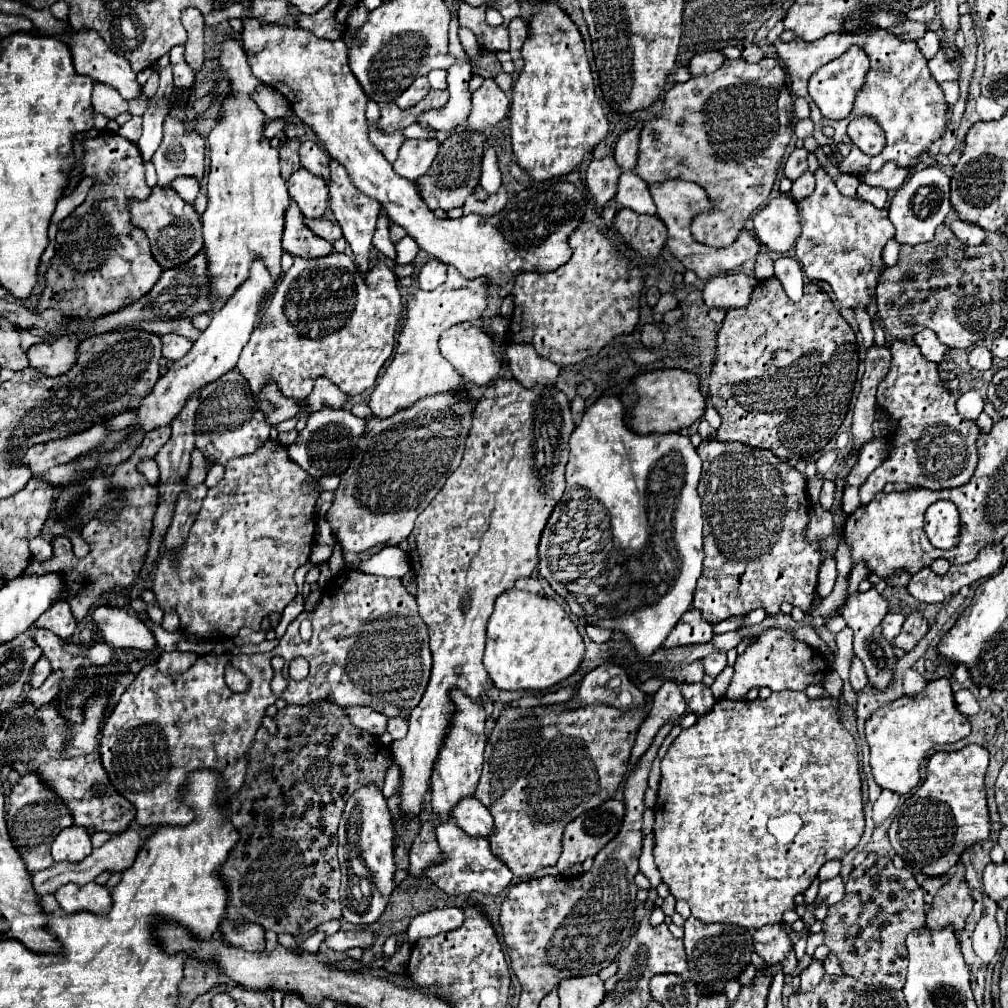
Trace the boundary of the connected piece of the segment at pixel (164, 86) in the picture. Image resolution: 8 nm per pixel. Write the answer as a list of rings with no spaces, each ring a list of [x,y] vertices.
[[[172,65],[164,67],[160,71],[160,87],[158,93],[150,99],[148,111],[144,115],[144,127],[142,127],[142,137],[138,141],[140,153],[144,161],[150,161],[152,155],[156,153],[156,149],[160,147],[162,141],[162,123],[168,115],[168,95],[174,91],[174,83],[172,83]]]

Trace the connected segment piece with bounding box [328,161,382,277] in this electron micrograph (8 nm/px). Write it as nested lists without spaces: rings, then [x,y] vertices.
[[[330,161],[330,165],[336,165],[336,169],[330,169],[330,207],[336,215],[336,221],[340,223],[342,227],[342,233],[348,241],[348,245],[352,247],[352,253],[354,253],[354,263],[358,265],[360,273],[368,273],[370,269],[370,251],[372,251],[372,237],[374,237],[374,231],[376,231],[376,219],[378,219],[378,213],[382,209],[382,205],[378,201],[372,201],[372,197],[364,197],[364,193],[360,193],[352,181],[348,181],[348,173],[346,169],[340,167],[338,161]]]

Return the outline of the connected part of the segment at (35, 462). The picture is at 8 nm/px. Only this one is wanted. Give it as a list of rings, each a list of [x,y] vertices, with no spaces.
[[[100,423],[82,433],[74,433],[64,439],[36,445],[36,447],[28,449],[20,461],[24,461],[24,465],[30,465],[32,473],[44,473],[56,465],[68,463],[68,461],[76,459],[78,455],[94,449],[108,435],[110,435],[110,431],[104,427],[104,423]]]

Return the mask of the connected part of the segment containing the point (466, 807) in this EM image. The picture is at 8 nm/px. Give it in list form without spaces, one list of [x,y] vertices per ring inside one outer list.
[[[466,797],[464,801],[460,801],[460,805],[452,809],[452,819],[472,837],[488,839],[492,835],[492,815],[474,797]]]

